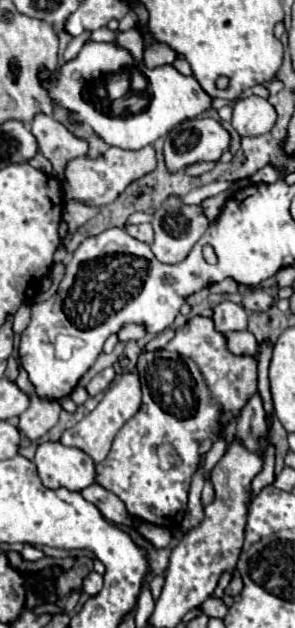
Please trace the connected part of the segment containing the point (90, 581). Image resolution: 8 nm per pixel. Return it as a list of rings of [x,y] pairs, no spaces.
[[[92,571],[92,573],[84,579],[82,589],[84,589],[84,593],[88,593],[88,595],[98,595],[98,593],[100,593],[100,589],[102,589],[102,585],[104,585],[102,575],[98,575],[96,571]]]

